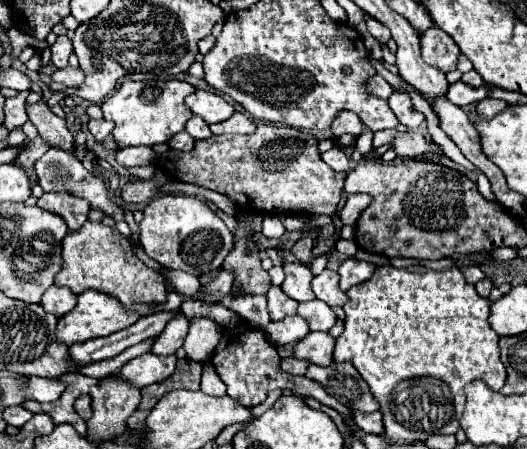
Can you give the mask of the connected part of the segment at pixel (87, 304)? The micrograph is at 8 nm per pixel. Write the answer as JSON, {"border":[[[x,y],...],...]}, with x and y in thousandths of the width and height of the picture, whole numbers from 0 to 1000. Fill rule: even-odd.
{"border":[[[159,648],[148,661],[144,684],[110,710],[110,728],[106,728],[106,755],[110,764],[121,764],[125,773],[140,768],[140,764],[159,764],[167,755],[182,755],[182,751],[201,751],[209,742],[220,742],[228,733],[247,728],[250,719],[258,719],[266,710],[266,702],[239,693],[235,684],[228,684],[228,675],[216,661],[205,661],[197,653],[186,648]]]}

